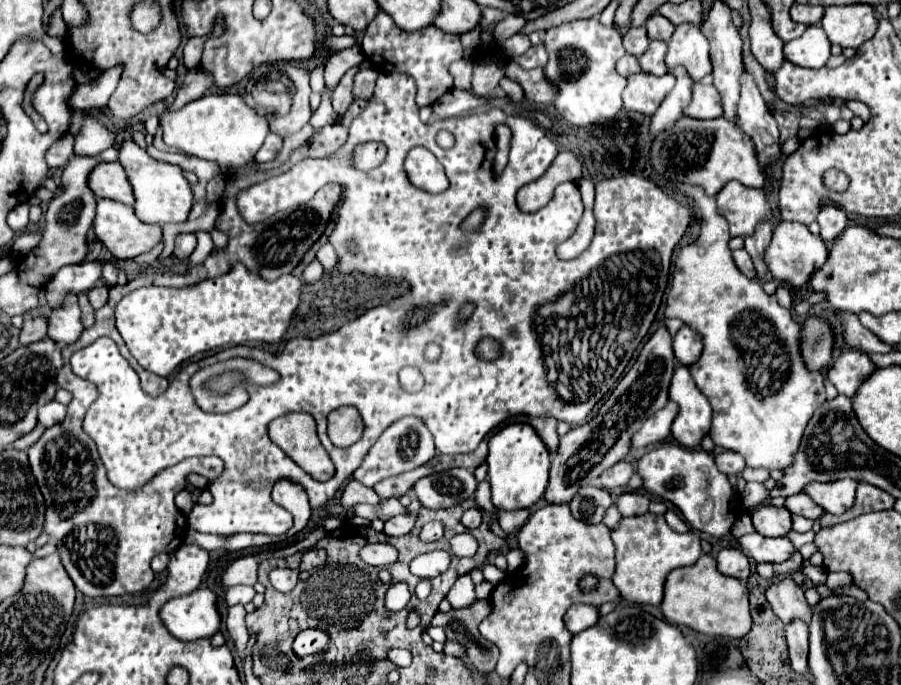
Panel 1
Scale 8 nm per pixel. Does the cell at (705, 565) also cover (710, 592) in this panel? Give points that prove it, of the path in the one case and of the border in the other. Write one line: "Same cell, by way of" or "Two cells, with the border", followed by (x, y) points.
Same cell, by way of (712, 590)

